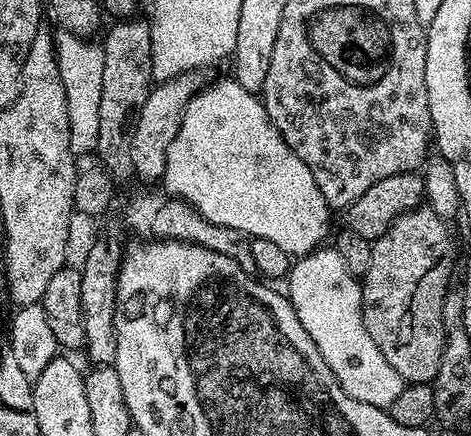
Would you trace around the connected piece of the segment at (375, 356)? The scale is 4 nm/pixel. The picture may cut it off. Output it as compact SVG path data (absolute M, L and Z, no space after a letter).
M319 246L304 257L295 259L288 273L290 292L288 299L300 326L308 330L312 342L320 350L328 370L336 374L336 382L356 402L368 402L368 406L389 410L392 402L400 398L400 390L406 388L406 379L380 354L380 346L372 342L362 317L362 286L359 277L344 266L337 247Z

